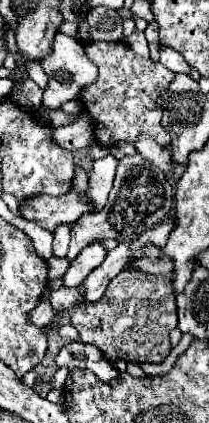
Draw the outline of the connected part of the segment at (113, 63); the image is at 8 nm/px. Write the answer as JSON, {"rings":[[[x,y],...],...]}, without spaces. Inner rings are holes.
{"rings":[[[121,41],[89,43],[85,45],[85,53],[99,69],[97,81],[87,85],[79,95],[85,111],[89,111],[93,117],[95,139],[105,147],[113,147],[119,143],[135,143],[139,135],[149,135],[159,145],[169,147],[171,135],[161,127],[161,93],[173,83],[175,73],[169,71],[161,61],[139,57],[129,45]]]}

